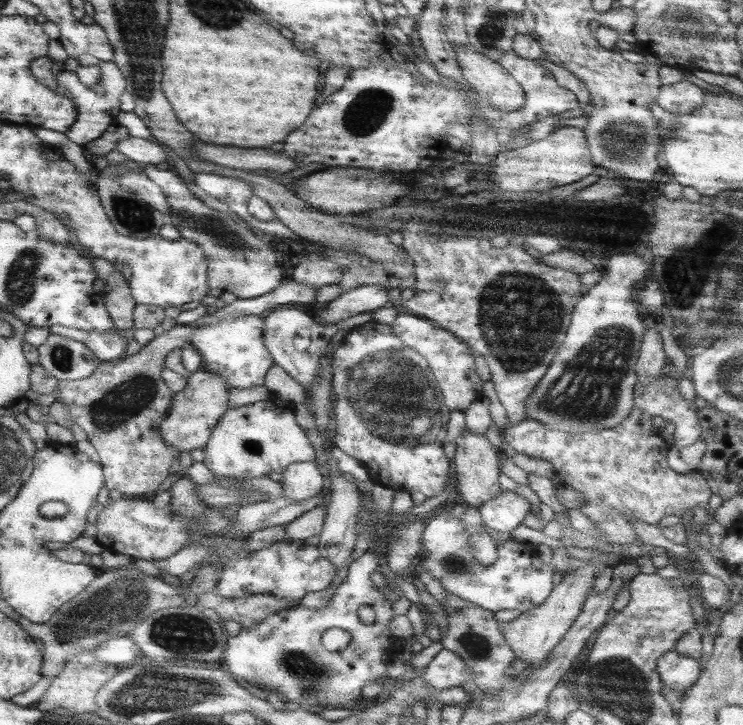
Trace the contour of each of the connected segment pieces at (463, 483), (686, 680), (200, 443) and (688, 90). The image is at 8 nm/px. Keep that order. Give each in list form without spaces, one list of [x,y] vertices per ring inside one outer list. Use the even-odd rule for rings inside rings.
[[[465,428],[454,439],[454,443],[455,451],[450,459],[453,460],[457,492],[465,502],[464,504],[477,509],[483,502],[492,499],[501,491],[497,482],[497,476],[500,473],[499,451],[487,441],[485,435],[471,433]]]
[[[671,650],[657,659],[655,670],[662,686],[675,690],[675,692],[684,692],[699,676],[699,660],[680,656]]]
[[[202,367],[186,378],[185,387],[172,394],[168,410],[159,421],[159,436],[177,455],[181,452],[197,455],[204,448],[217,419],[227,410],[229,391],[218,377],[206,371]]]
[[[679,81],[659,88],[655,104],[673,115],[682,115],[695,111],[703,103],[704,89],[688,81]]]

